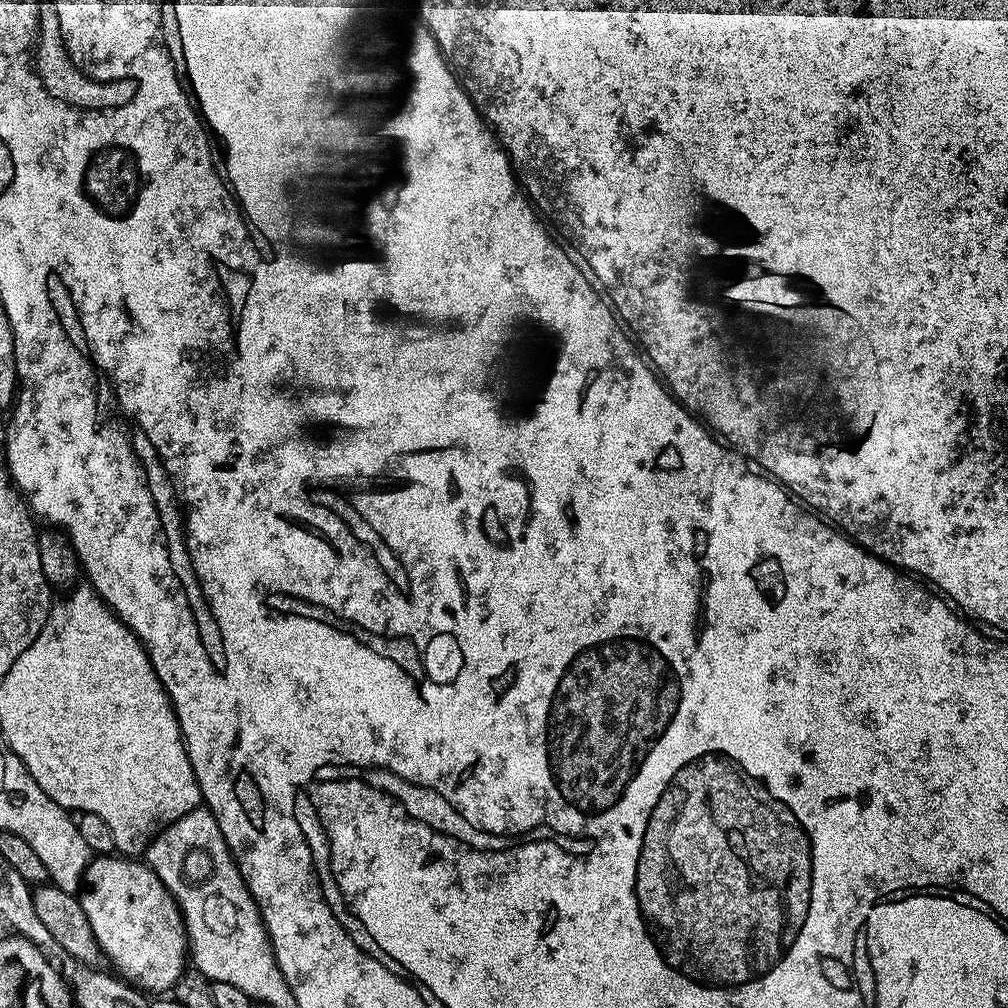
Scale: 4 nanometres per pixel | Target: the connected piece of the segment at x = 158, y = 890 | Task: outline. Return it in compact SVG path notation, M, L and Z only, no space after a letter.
M119 854L96 856L84 872L82 888L83 891L79 893L80 905L82 910L86 910L86 918L90 918L90 930L94 930L94 938L98 938L98 946L104 951L107 963L113 964L111 967L123 979L145 993L171 993L186 969L188 930L184 926L180 903L160 881L158 874L154 874L147 863L136 858L125 858Z

